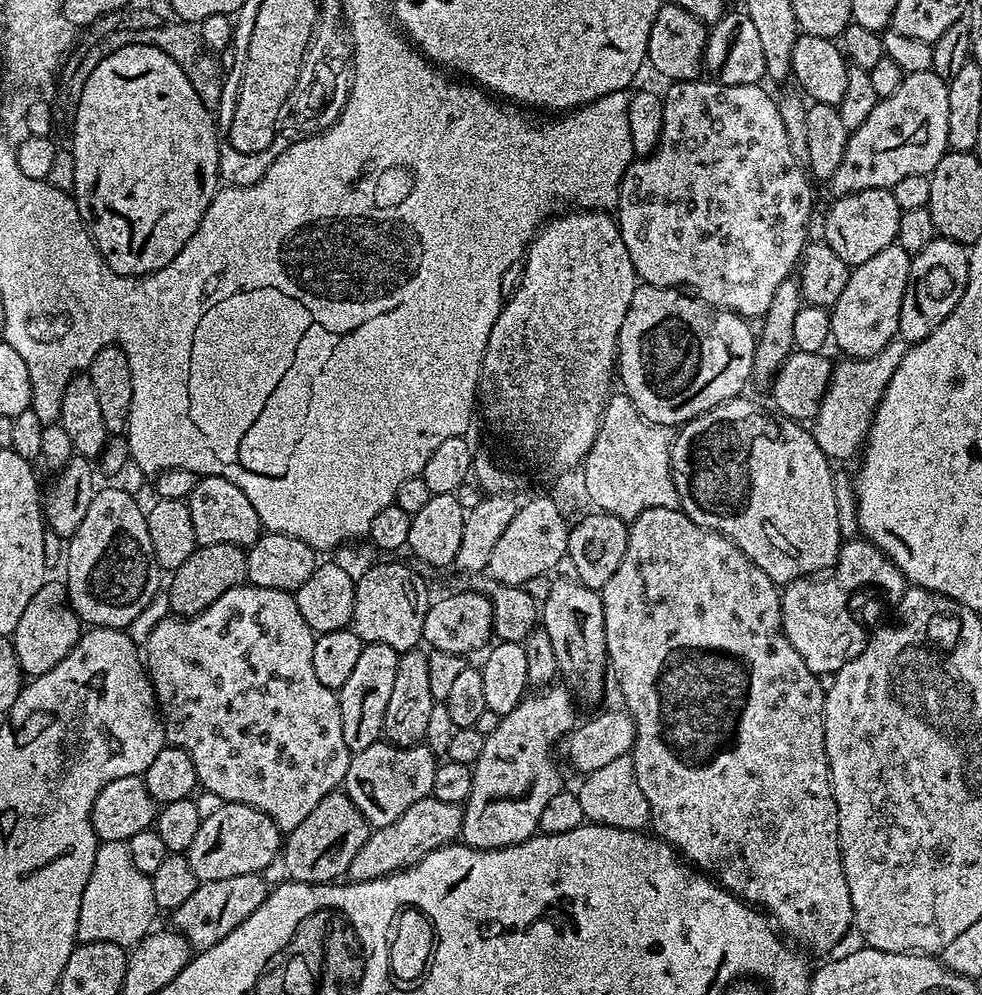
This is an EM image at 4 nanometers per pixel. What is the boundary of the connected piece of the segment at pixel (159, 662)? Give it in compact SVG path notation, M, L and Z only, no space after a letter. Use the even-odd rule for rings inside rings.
M247 582L237 588L226 590L222 598L215 600L209 608L202 610L197 616L187 618L171 618L160 620L152 628L148 641L142 644L142 652L146 657L148 679L152 681L152 689L156 692L156 703L164 726L164 739L171 747L186 750L190 754L190 762L194 762L196 778L201 789L213 792L217 801L229 804L245 804L254 810L262 810L280 827L281 833L287 834L326 798L326 794L337 791L343 785L344 775L348 769L350 753L346 746L346 738L342 738L342 714L340 713L340 697L335 691L322 682L314 674L314 642L316 636L310 626L306 626L306 618L302 618L302 610L298 610L295 595L282 590L259 588Z

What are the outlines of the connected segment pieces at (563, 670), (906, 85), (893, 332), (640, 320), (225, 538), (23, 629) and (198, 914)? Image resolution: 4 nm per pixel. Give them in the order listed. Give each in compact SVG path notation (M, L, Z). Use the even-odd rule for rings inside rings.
M572 578L557 579L550 590L550 598L542 605L542 627L550 634L550 646L554 646L554 658L558 658L558 676L563 687L577 701L594 703L604 692L604 668L606 672L609 663L600 592Z
M910 72L894 90L874 106L870 118L850 133L846 154L834 170L830 187L839 198L862 190L891 190L902 178L928 176L949 151L947 124L950 122L948 85L936 72Z
M894 243L886 246L886 250L878 250L874 258L866 258L866 262L855 265L849 271L846 290L842 290L838 302L830 309L830 340L845 352L845 357L853 361L868 360L897 339L900 330L898 318L911 265L910 253Z
M641 283L634 290L634 298L630 298L626 318L622 318L618 380L624 383L623 395L630 398L644 419L665 426L685 424L722 402L737 399L753 379L757 333L748 324L751 323L745 317L723 308L713 308L687 291Z
M201 476L197 479L194 490L186 501L190 510L190 522L194 522L194 534L197 545L202 544L236 544L245 550L262 534L262 525L258 510L250 506L250 498L221 476Z
M46 582L38 590L38 594L30 598L26 610L22 610L22 618L18 618L18 626L13 630L10 639L20 663L21 673L31 678L54 670L54 666L58 666L58 662L62 662L62 658L70 654L72 647L80 641L81 635L82 621L68 603L65 585Z
M254 872L238 874L234 878L205 880L196 887L194 894L190 894L187 902L182 902L182 906L171 912L171 927L186 937L193 949L212 948L222 942L222 938L226 938L226 934L233 932L239 924L246 922L246 918L250 918L250 914L254 914L254 910L262 906L269 891L269 885L265 884L263 875Z

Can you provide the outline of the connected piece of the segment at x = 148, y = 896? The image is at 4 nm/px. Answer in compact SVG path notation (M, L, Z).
M103 841L96 849L94 870L82 894L77 941L81 944L114 942L119 948L128 950L153 931L155 924L152 923L156 915L158 909L154 902L151 875L134 866L134 858L130 858L130 850L125 841Z

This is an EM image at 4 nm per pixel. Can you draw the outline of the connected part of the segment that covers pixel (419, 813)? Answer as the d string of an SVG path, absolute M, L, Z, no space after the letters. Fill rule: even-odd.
M432 795L414 802L402 818L398 818L390 826L375 829L369 835L366 846L358 850L354 862L350 862L346 876L349 881L377 880L390 876L393 872L403 872L404 869L417 864L422 857L444 845L453 843L460 835L460 827L464 821L464 809L458 804L438 802Z

